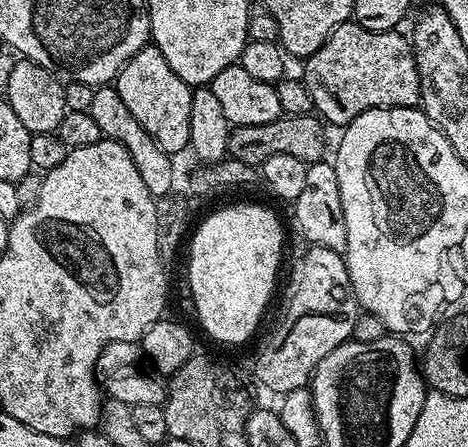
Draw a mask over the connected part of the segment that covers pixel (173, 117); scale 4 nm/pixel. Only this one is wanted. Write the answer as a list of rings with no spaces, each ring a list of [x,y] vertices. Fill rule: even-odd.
[[[154,45],[142,47],[119,70],[113,86],[121,93],[121,101],[129,108],[129,113],[139,122],[139,125],[149,133],[149,137],[161,150],[168,153],[188,150],[189,137],[189,105],[191,104],[192,88],[188,87],[173,69],[169,69],[169,61]]]

